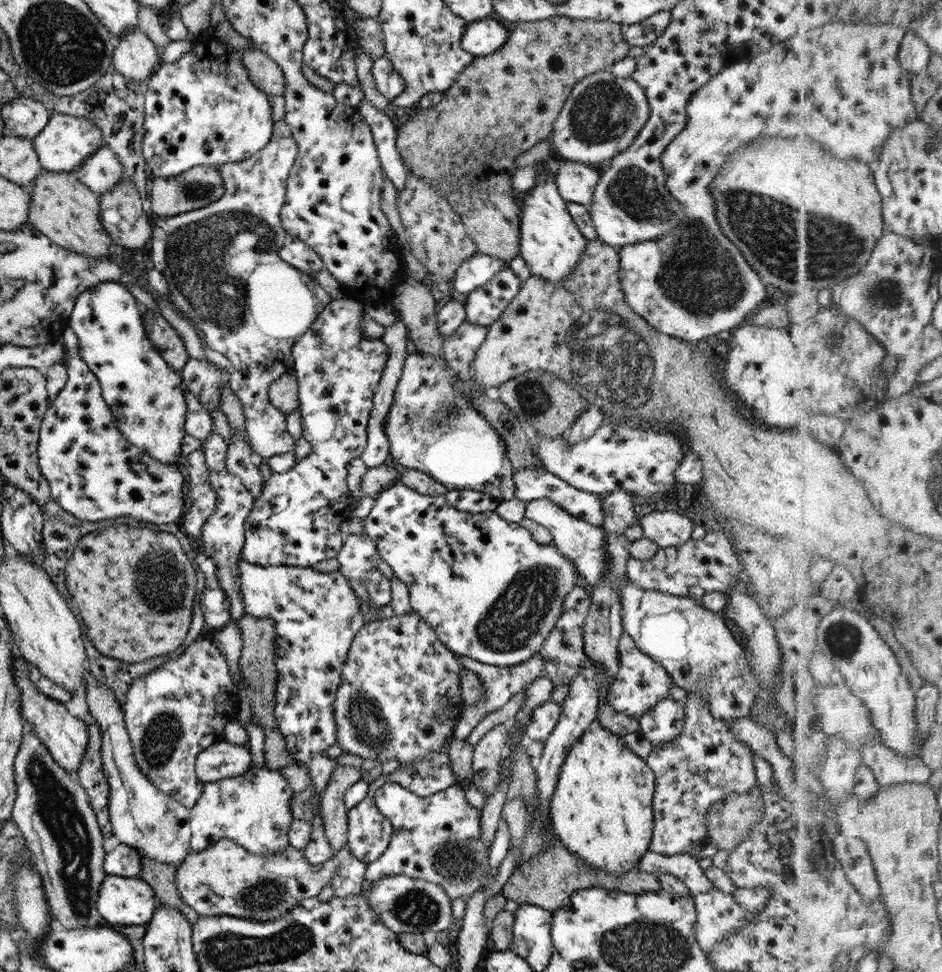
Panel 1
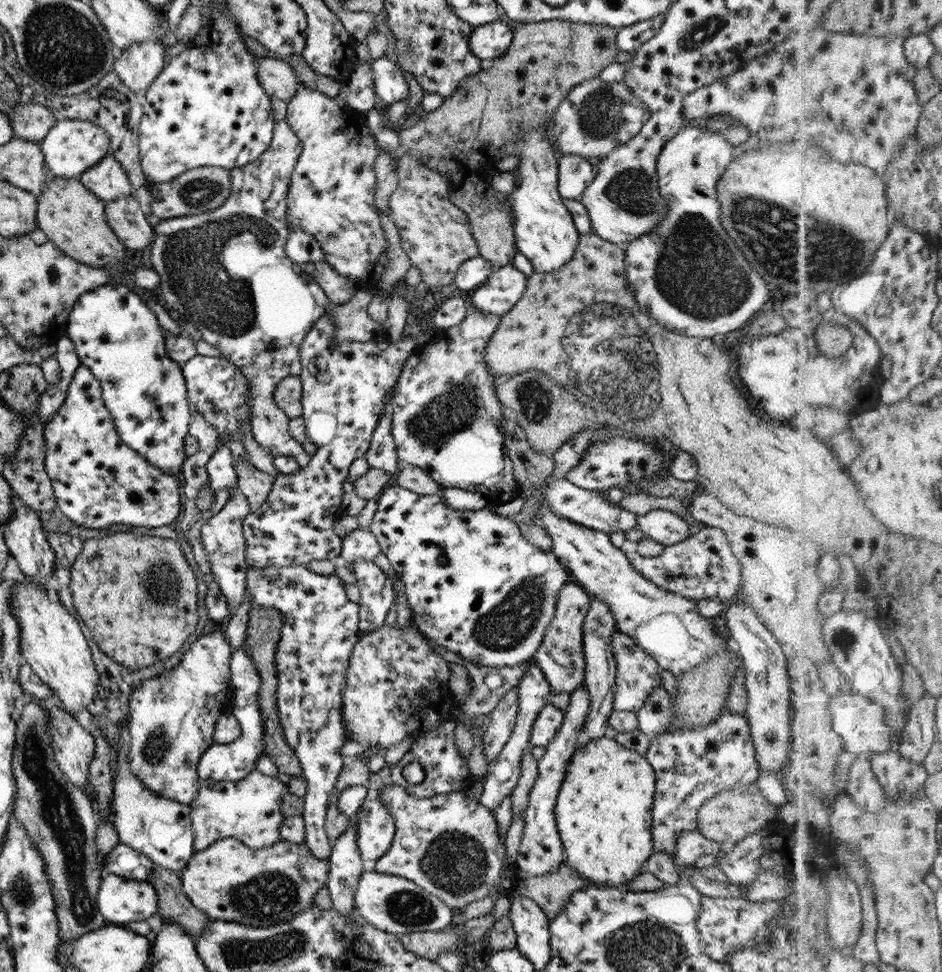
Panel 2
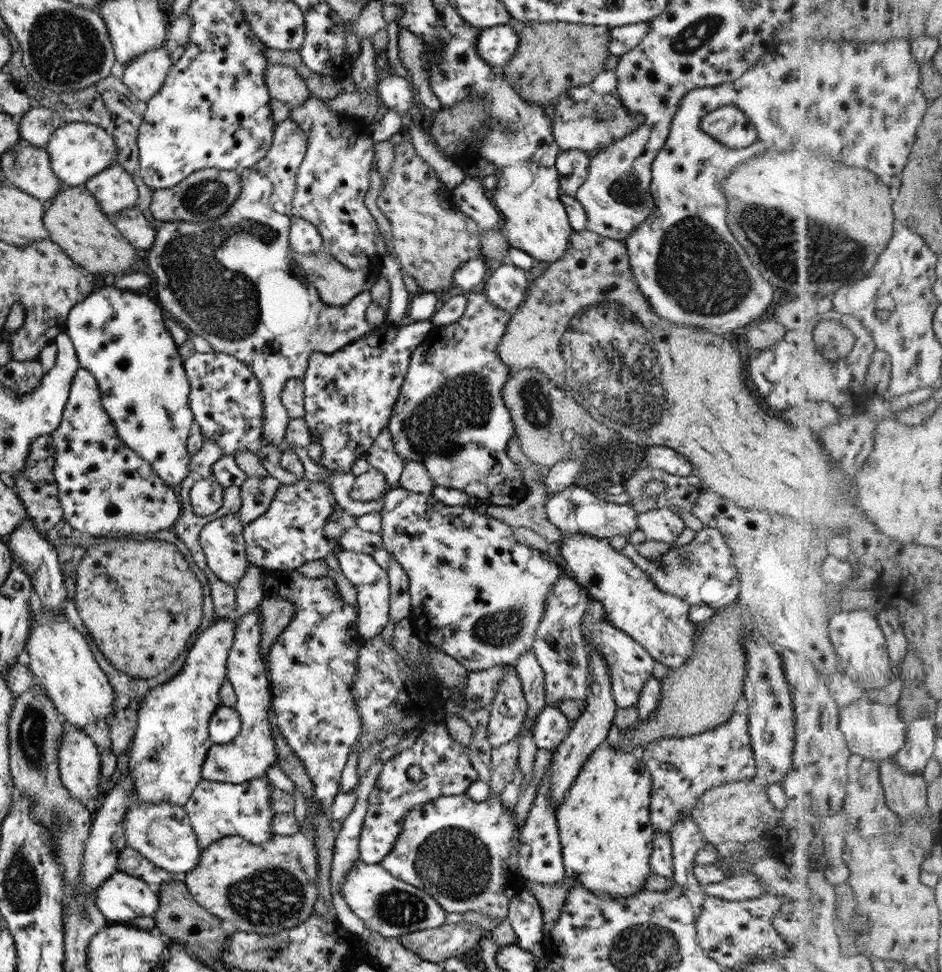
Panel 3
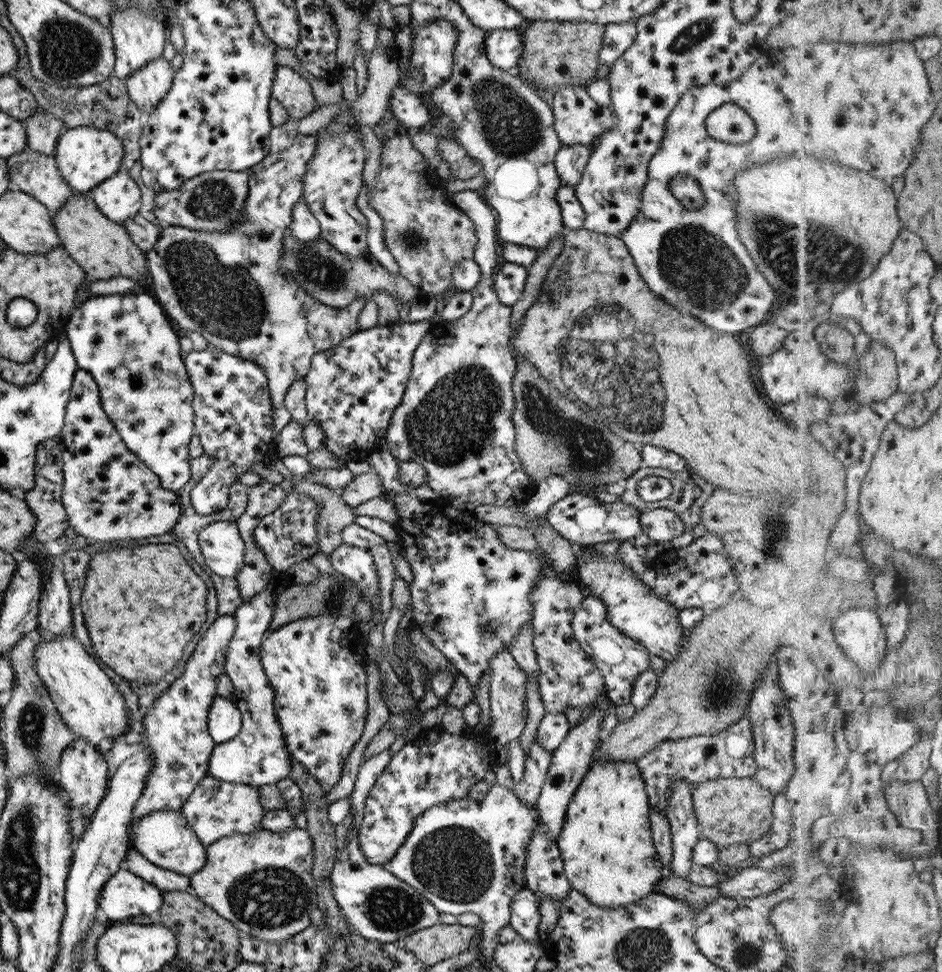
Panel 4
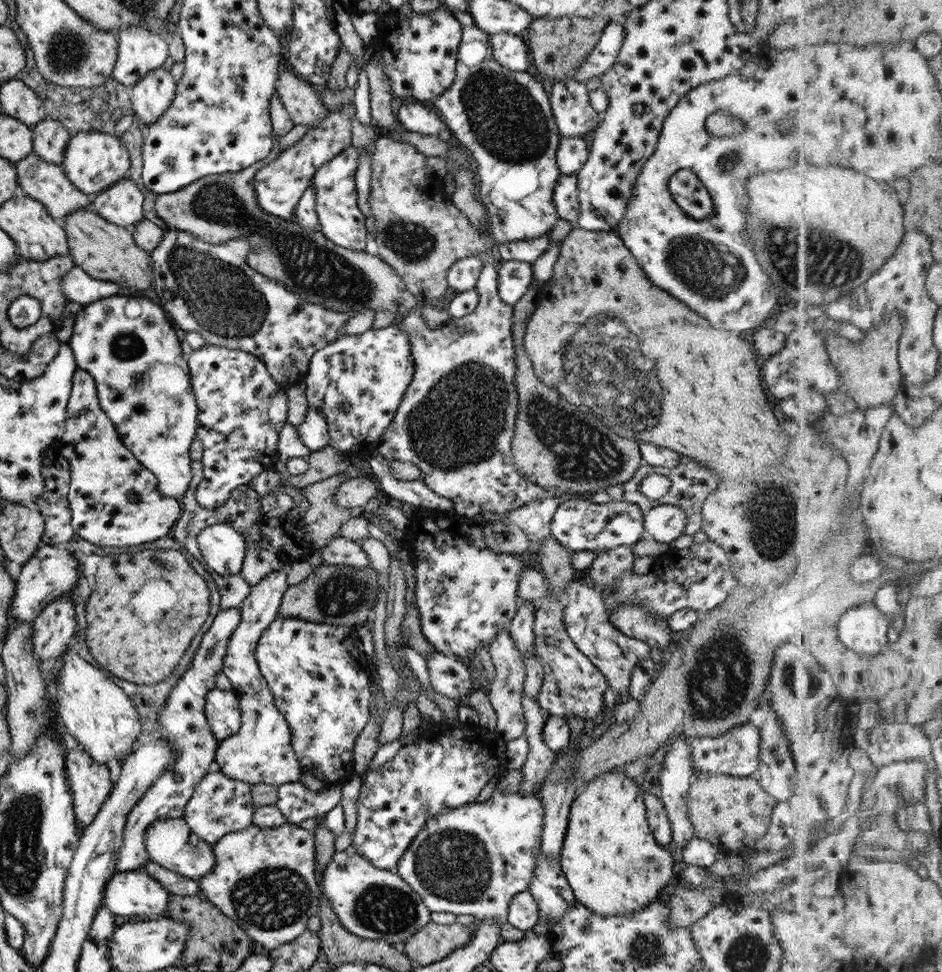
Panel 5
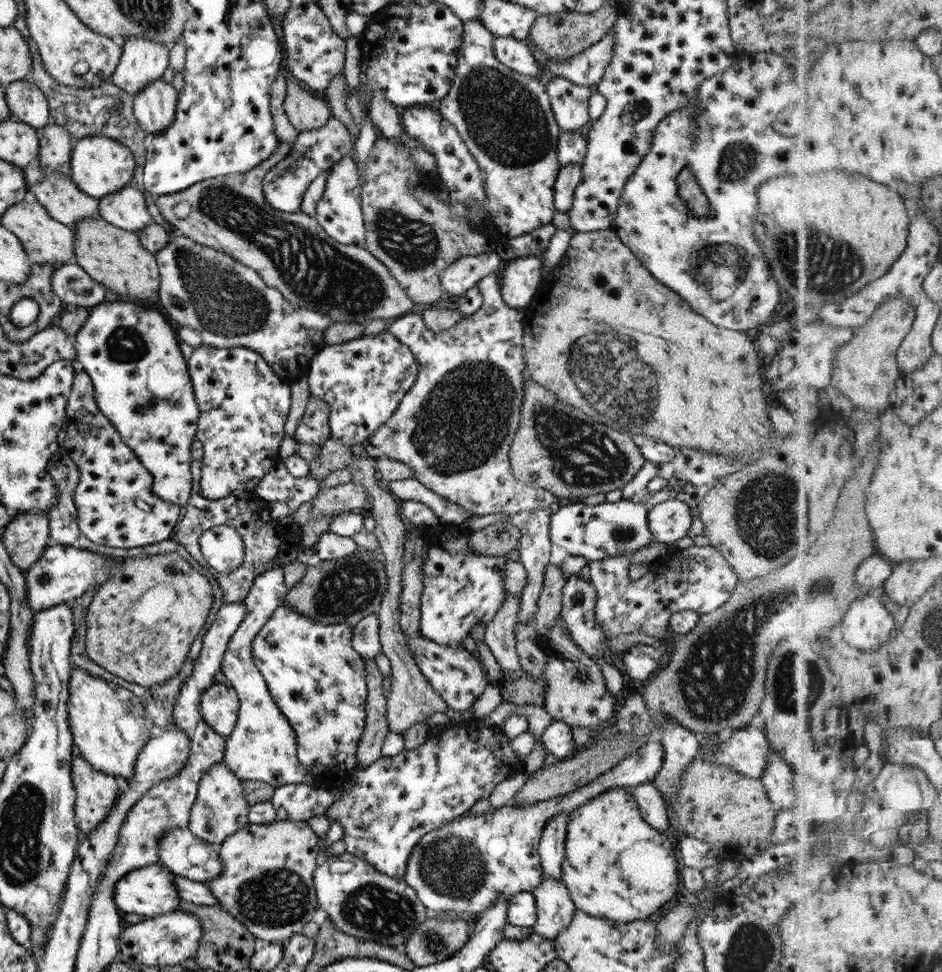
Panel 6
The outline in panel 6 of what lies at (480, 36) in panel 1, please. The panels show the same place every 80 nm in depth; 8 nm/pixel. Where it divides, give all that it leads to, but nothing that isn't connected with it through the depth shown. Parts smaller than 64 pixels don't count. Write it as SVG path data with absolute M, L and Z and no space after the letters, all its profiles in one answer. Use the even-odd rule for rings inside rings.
M495 36L492 51L501 64L515 72L541 79L545 76L545 70L526 41Z

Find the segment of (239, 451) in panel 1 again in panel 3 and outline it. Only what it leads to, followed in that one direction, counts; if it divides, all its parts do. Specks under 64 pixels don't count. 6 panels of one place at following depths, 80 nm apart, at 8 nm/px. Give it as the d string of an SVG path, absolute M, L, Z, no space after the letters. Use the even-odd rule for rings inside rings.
M249 476L240 485L239 499L241 502L237 516L239 516L242 528L263 515L263 512L267 512L269 503L277 494L277 488L280 486L281 484L275 478L260 479L257 476Z

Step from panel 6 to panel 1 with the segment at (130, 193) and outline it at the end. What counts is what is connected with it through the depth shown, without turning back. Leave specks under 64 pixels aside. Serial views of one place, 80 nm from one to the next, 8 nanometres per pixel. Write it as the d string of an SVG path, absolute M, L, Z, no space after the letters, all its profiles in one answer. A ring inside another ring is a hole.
M104 144L85 158L84 163L76 168L74 175L97 196L112 190L122 178L117 157Z

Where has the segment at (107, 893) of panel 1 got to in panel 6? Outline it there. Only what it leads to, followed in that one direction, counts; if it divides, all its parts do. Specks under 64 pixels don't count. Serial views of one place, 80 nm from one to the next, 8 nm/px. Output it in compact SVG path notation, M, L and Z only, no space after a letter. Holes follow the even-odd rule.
M158 861L149 866L126 872L115 881L113 902L121 914L142 914L147 918L175 911L179 898L172 884L172 876L172 872Z

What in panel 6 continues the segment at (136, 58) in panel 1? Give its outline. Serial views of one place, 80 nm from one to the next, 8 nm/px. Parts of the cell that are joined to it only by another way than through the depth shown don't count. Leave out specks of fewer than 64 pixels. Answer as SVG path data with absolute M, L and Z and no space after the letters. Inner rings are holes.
M163 79L149 81L132 97L132 114L147 135L154 135L173 122L177 92Z

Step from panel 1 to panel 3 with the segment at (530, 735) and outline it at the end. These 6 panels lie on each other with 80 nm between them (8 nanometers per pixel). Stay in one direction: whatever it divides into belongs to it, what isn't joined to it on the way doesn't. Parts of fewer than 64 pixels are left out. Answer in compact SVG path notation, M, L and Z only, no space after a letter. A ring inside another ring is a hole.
M545 705L532 726L533 745L551 751L563 741L570 727L571 722L559 709Z

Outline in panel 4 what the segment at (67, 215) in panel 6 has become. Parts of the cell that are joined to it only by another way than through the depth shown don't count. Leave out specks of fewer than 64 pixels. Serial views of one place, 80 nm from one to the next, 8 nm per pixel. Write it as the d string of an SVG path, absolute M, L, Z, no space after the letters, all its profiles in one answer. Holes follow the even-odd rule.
M25 147L4 159L12 187L32 196L53 214L71 195L78 195L62 178L52 156Z

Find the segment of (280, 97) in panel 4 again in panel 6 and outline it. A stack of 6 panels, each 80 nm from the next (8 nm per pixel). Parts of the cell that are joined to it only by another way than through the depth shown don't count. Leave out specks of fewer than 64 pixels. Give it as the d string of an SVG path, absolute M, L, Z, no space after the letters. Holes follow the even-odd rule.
M286 78L284 114L297 132L319 128L332 114L322 97L309 92L295 79Z

